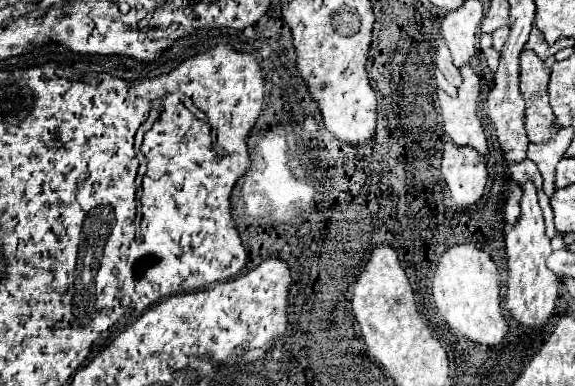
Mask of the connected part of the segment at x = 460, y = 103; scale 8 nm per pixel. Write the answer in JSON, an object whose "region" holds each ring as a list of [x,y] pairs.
{"region":[[[461,67],[463,85],[459,87],[457,97],[447,95],[439,89],[439,105],[441,105],[441,121],[445,133],[457,145],[471,145],[481,155],[489,155],[485,131],[479,119],[479,95],[481,95],[481,81],[471,67]]]}

